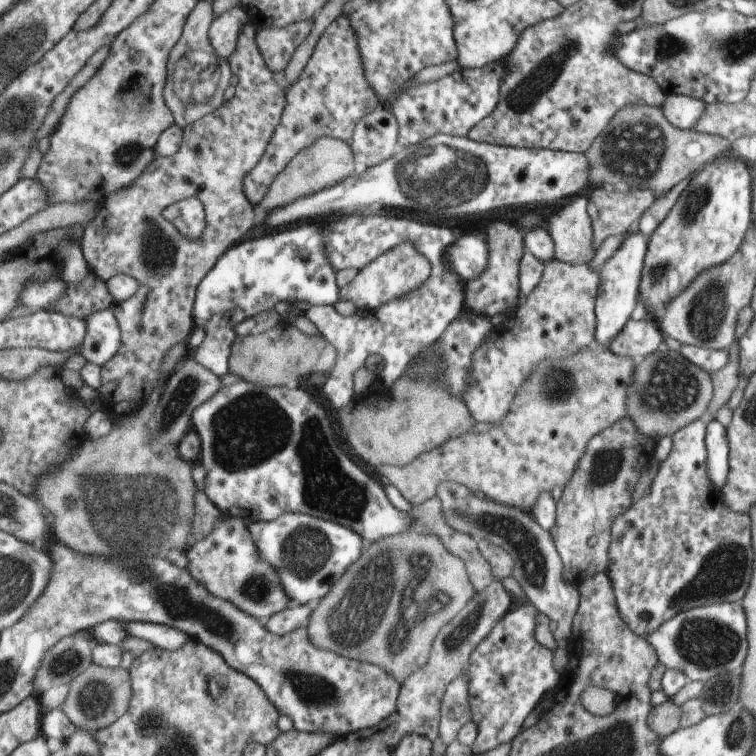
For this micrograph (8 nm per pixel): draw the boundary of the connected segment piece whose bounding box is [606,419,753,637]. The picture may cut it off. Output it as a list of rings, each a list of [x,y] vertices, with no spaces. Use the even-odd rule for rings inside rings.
[[[699,419],[673,433],[671,450],[660,462],[650,492],[612,522],[606,574],[615,592],[620,618],[641,637],[686,610],[716,602],[740,602],[751,584],[751,519],[745,513],[732,511],[722,501],[720,490],[712,485],[706,469],[706,434],[707,426]]]

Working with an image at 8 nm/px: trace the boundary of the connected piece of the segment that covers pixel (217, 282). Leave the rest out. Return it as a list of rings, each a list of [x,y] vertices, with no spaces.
[[[309,222],[289,226],[281,232],[270,232],[267,236],[249,241],[241,241],[233,245],[220,261],[216,268],[204,278],[196,294],[196,304],[193,309],[195,328],[205,331],[203,342],[197,346],[193,357],[201,364],[209,367],[219,376],[230,372],[231,345],[236,338],[235,326],[241,324],[245,318],[257,316],[261,312],[275,308],[279,302],[297,299],[304,300],[310,306],[334,304],[337,298],[335,270],[329,266],[325,258],[320,232],[325,222]]]

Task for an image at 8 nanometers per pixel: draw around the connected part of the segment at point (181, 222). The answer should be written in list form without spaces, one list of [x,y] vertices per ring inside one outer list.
[[[189,197],[171,205],[165,210],[165,216],[173,222],[183,234],[198,241],[206,229],[206,210],[200,198]]]

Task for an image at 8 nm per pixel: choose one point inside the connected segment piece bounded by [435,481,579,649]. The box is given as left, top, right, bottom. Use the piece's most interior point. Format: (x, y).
(536, 566)

